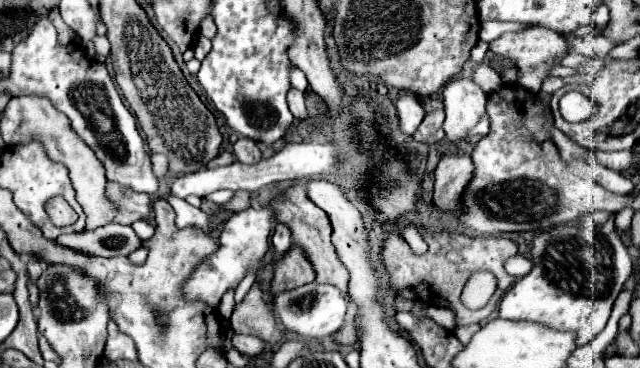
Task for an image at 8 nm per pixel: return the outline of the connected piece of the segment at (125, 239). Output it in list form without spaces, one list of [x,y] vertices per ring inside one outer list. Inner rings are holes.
[[[106,224],[92,232],[82,234],[62,234],[56,238],[58,244],[74,250],[84,250],[92,256],[128,256],[142,246],[140,238],[130,226],[124,224]]]

